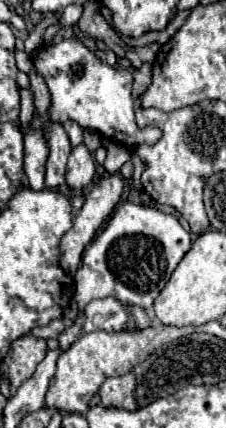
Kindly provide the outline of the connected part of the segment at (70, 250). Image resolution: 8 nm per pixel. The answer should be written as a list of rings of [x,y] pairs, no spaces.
[[[112,174],[105,176],[100,182],[92,186],[92,192],[86,200],[86,204],[80,208],[72,228],[62,236],[62,244],[60,244],[60,266],[62,270],[68,274],[68,276],[74,276],[80,262],[82,262],[82,252],[84,248],[92,242],[92,238],[96,236],[96,232],[100,230],[100,226],[108,220],[108,216],[114,212],[116,204],[120,202],[120,196],[122,196],[122,188],[124,188],[124,182],[120,178],[120,174]]]

